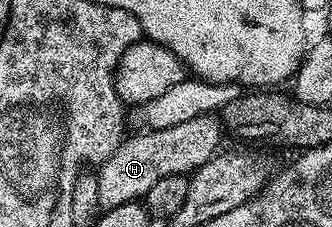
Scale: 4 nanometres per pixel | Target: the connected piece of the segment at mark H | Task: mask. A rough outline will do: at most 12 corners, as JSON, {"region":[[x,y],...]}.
{"region":[[217,115],[127,135],[97,169],[99,209],[141,201],[223,147]]}

